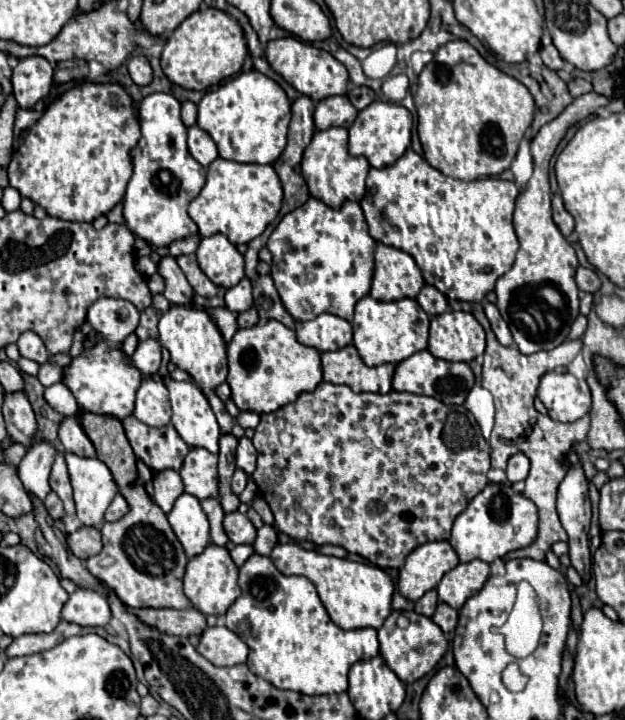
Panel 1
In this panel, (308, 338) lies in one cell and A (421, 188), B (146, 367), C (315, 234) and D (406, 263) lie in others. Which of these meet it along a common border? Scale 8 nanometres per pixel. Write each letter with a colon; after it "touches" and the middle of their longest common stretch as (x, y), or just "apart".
A: apart
B: apart
C: touches (326, 312)
D: apart

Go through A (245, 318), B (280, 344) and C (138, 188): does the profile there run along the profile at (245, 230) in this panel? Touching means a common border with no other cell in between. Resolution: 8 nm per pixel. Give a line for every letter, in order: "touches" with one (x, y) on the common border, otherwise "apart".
A: apart
B: apart
C: touches (192, 200)

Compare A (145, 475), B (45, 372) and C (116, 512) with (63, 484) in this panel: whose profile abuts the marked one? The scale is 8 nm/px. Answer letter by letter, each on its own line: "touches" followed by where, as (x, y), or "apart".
A: apart
B: apart
C: apart

